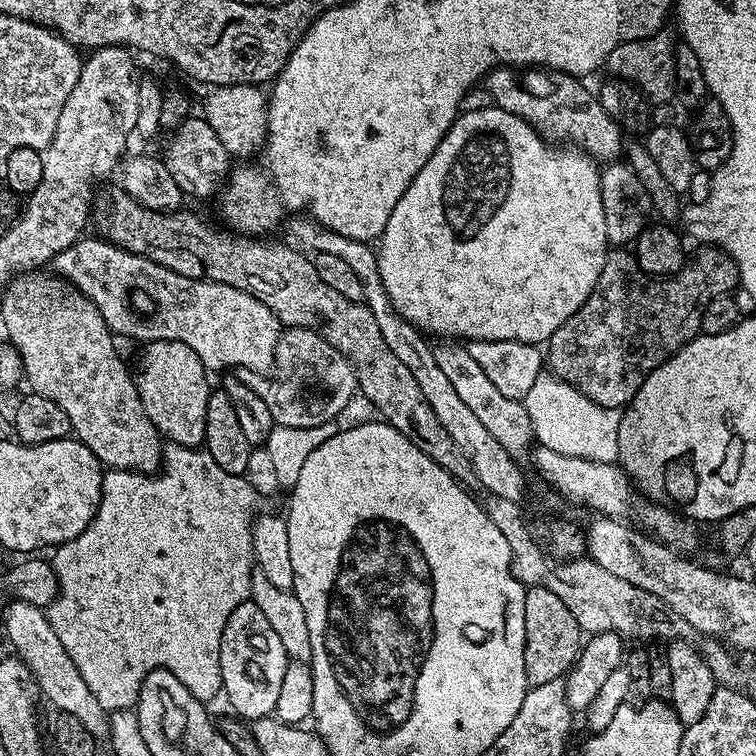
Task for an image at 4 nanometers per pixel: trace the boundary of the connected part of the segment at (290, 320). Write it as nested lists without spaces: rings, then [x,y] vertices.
[[[113,186],[108,192],[108,209],[104,212],[104,225],[101,226],[99,235],[115,244],[117,248],[135,252],[137,256],[144,256],[148,260],[153,260],[155,264],[161,264],[163,268],[169,268],[171,272],[190,277],[191,280],[209,280],[234,286],[258,298],[266,306],[270,306],[270,310],[275,313],[281,325],[292,324],[291,326],[296,328],[326,330],[330,346],[334,346],[334,350],[341,352],[352,363],[352,369],[356,372],[356,387],[359,395],[361,397],[364,395],[381,412],[377,413],[387,423],[394,425],[402,434],[406,434],[406,438],[410,438],[410,442],[414,442],[414,446],[418,446],[422,454],[434,458],[434,462],[438,462],[438,466],[442,466],[442,470],[446,470],[455,480],[465,486],[476,484],[476,475],[470,462],[466,462],[466,454],[456,449],[450,434],[446,434],[442,422],[438,422],[438,414],[430,410],[430,402],[426,402],[426,397],[418,387],[414,374],[410,374],[410,370],[397,358],[394,350],[386,346],[386,338],[382,338],[382,330],[378,330],[378,322],[367,304],[350,302],[350,298],[326,286],[326,282],[322,282],[322,278],[318,275],[318,270],[314,270],[312,259],[305,253],[299,252],[297,248],[292,248],[283,242],[275,244],[272,240],[253,238],[248,234],[233,234],[223,227],[220,229],[207,224],[202,217],[195,216],[192,212],[184,211],[155,212],[144,208],[134,198],[130,198],[130,194],[126,194],[123,188]]]

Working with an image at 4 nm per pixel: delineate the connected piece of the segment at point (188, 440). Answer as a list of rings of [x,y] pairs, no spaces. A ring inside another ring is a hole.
[[[155,340],[143,348],[133,379],[146,416],[165,441],[183,448],[201,447],[205,438],[206,403],[212,393],[207,368],[184,342]]]

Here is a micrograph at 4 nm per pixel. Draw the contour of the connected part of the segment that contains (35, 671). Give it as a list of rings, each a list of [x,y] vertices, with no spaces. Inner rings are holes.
[[[12,598],[8,602],[8,609],[4,612],[4,632],[12,643],[11,651],[32,672],[39,695],[43,699],[45,696],[56,707],[57,713],[74,714],[74,718],[78,718],[78,722],[82,722],[92,736],[107,737],[110,732],[109,713],[98,706],[98,698],[94,698],[94,694],[90,694],[90,686],[82,682],[82,674],[78,674],[70,654],[66,654],[66,646],[62,646],[58,634],[54,634],[54,626],[50,626],[47,611],[24,600]]]

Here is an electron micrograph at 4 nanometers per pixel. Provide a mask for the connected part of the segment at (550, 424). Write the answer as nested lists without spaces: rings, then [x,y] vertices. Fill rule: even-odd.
[[[541,374],[538,382],[530,386],[530,394],[526,394],[522,403],[539,447],[558,450],[558,454],[570,458],[584,458],[594,462],[610,464],[617,459],[621,418],[617,409],[598,406],[598,402],[586,398],[586,394],[551,374]]]

